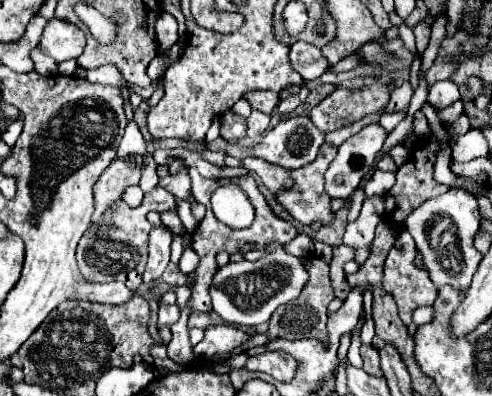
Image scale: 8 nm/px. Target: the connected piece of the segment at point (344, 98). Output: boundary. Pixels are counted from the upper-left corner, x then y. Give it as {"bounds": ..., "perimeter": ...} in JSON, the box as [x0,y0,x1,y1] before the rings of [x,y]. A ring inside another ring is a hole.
{"bounds":[310,83,388,135],"perimeter":[[[382,83],[362,91],[336,89],[310,111],[310,119],[326,135],[342,129],[344,125],[360,121],[368,113],[378,113],[388,103],[388,97],[388,87]]]}

